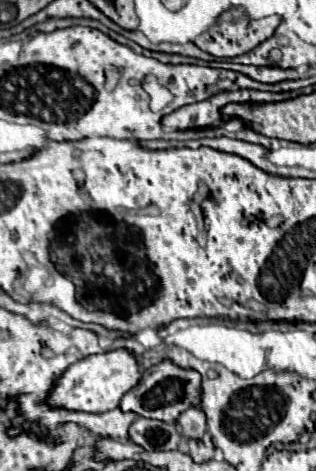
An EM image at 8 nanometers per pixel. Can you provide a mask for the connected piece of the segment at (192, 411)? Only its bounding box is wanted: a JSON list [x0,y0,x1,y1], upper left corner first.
[178,407,208,439]

